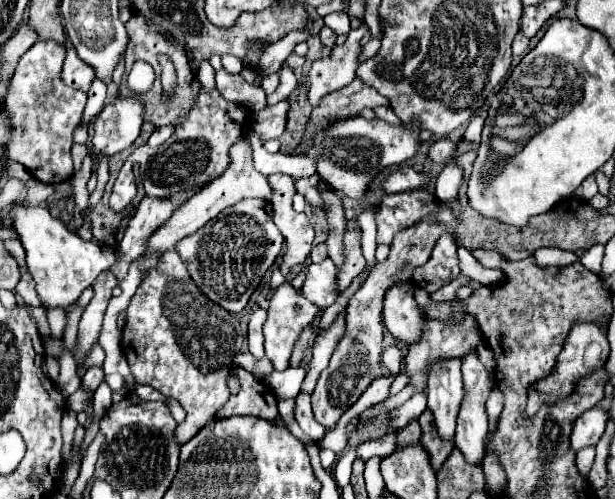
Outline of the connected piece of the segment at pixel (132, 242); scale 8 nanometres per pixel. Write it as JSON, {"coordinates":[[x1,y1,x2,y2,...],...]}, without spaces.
{"coordinates":[[181,193,181,197,173,197,173,201,155,201,153,197,143,197,119,243,117,259,129,261,129,263,135,261,145,251,145,241,149,233,153,233,153,229,157,229,161,221,167,221,173,209,181,205,181,201,189,199,189,195,193,193]]}

